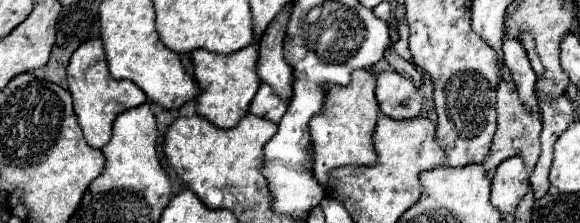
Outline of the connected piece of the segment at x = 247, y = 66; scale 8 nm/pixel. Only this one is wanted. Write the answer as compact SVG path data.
M257 42L235 54L213 54L209 50L191 52L191 60L195 66L195 80L201 86L201 96L197 98L197 114L209 118L219 128L235 128L239 120L249 112L251 100L259 90L259 74L257 74Z

